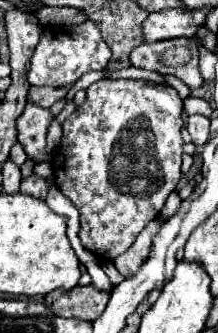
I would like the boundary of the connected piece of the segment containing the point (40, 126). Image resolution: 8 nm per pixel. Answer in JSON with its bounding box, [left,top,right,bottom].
[18,103,54,163]

